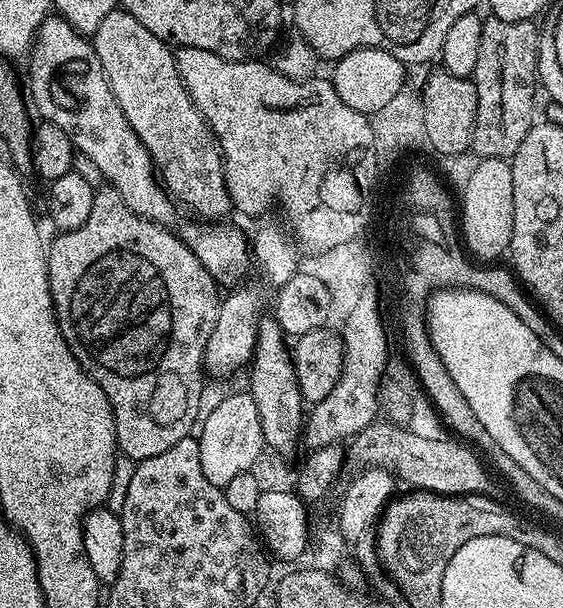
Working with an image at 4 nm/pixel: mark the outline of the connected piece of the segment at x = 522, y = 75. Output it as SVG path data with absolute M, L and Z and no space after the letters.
M488 16L481 31L481 51L477 55L477 67L473 78L477 87L477 119L473 127L470 152L477 158L515 156L517 147L531 130L535 117L535 93L537 94L537 51L539 50L540 26L535 21L505 23L505 19Z

